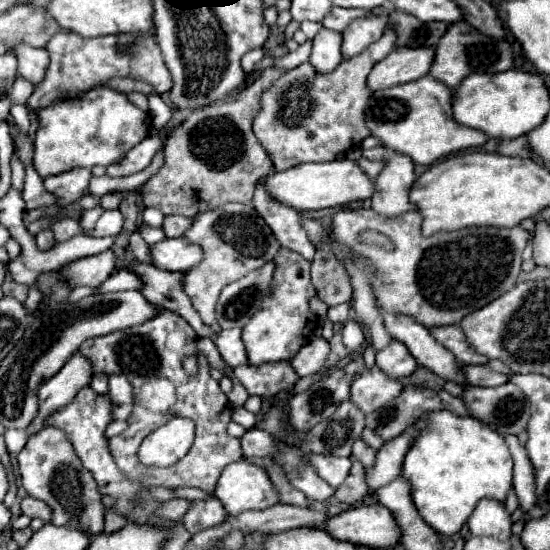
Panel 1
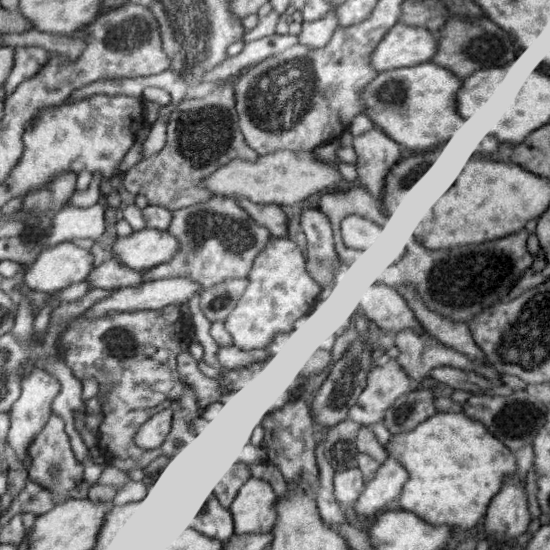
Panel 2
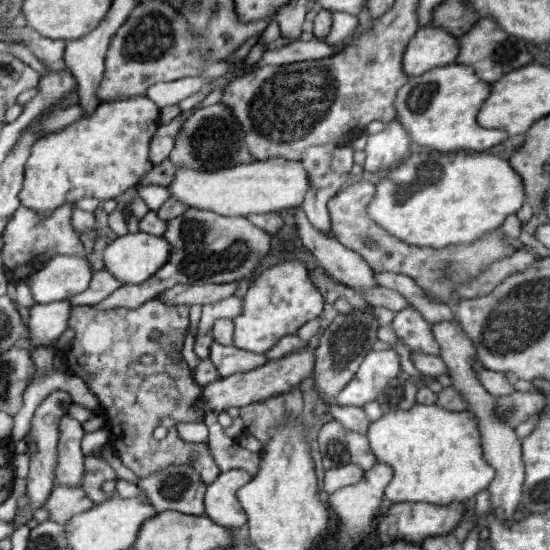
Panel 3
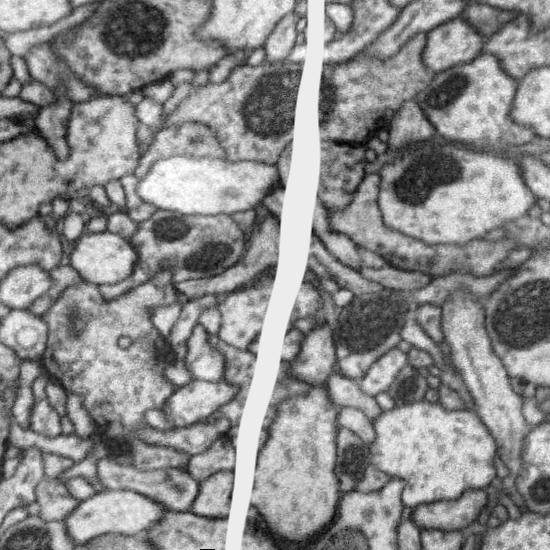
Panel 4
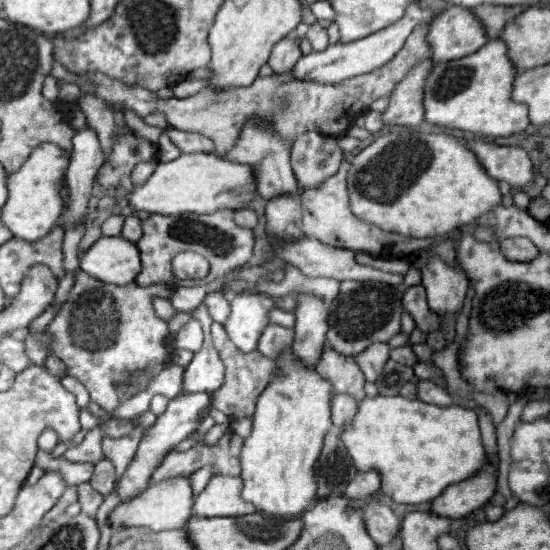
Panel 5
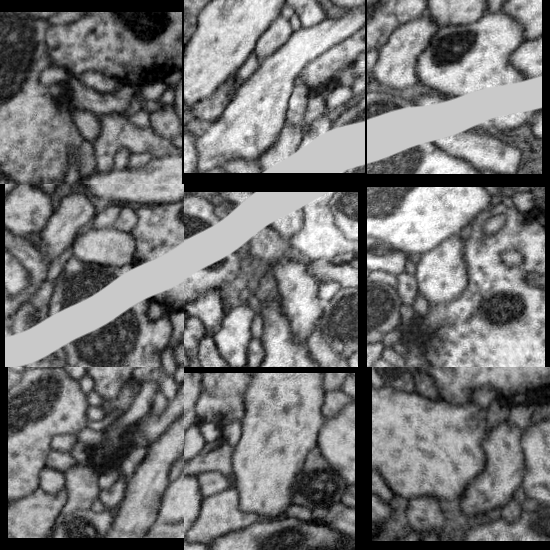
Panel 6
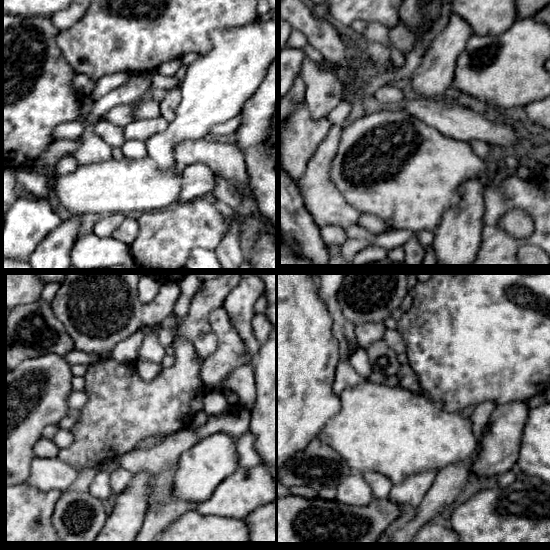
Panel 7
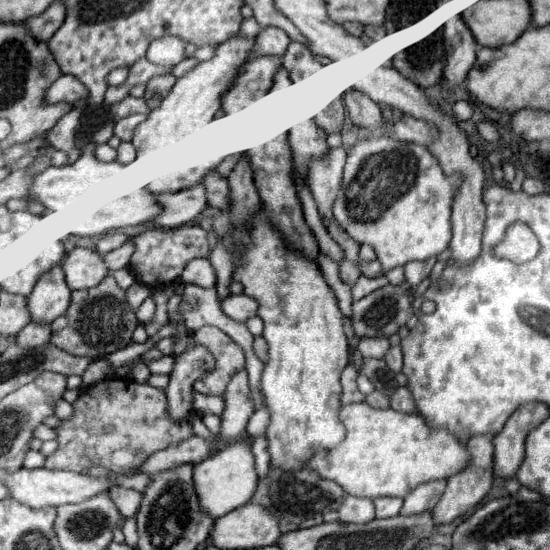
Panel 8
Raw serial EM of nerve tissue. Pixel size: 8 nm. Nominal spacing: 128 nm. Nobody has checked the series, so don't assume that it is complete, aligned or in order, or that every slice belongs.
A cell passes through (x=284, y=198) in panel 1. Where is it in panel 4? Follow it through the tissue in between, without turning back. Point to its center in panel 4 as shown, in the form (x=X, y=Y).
(x=187, y=186)

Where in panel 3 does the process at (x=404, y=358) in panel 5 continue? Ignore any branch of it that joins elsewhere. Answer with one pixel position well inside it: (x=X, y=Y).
(x=431, y=366)

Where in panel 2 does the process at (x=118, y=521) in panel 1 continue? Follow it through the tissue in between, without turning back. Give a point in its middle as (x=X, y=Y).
(x=96, y=491)

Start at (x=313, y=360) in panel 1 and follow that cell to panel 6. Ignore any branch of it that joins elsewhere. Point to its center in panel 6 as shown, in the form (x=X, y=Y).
(x=255, y=354)

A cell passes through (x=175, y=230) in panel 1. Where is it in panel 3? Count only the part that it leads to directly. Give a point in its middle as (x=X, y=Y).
(x=151, y=224)

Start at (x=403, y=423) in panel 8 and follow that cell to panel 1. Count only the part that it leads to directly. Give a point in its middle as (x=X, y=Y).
(x=454, y=462)

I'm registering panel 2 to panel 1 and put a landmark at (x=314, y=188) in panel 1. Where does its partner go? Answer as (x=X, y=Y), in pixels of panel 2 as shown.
(x=304, y=180)

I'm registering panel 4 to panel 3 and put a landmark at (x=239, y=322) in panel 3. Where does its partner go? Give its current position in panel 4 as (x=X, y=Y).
(x=227, y=321)

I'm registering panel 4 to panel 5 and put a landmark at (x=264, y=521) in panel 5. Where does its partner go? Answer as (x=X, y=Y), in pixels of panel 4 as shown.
(x=276, y=522)

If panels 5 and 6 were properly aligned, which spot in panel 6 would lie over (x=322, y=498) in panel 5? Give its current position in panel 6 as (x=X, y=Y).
(x=312, y=508)

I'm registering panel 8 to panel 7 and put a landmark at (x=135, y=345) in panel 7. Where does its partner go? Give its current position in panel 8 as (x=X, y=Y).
(x=135, y=364)

